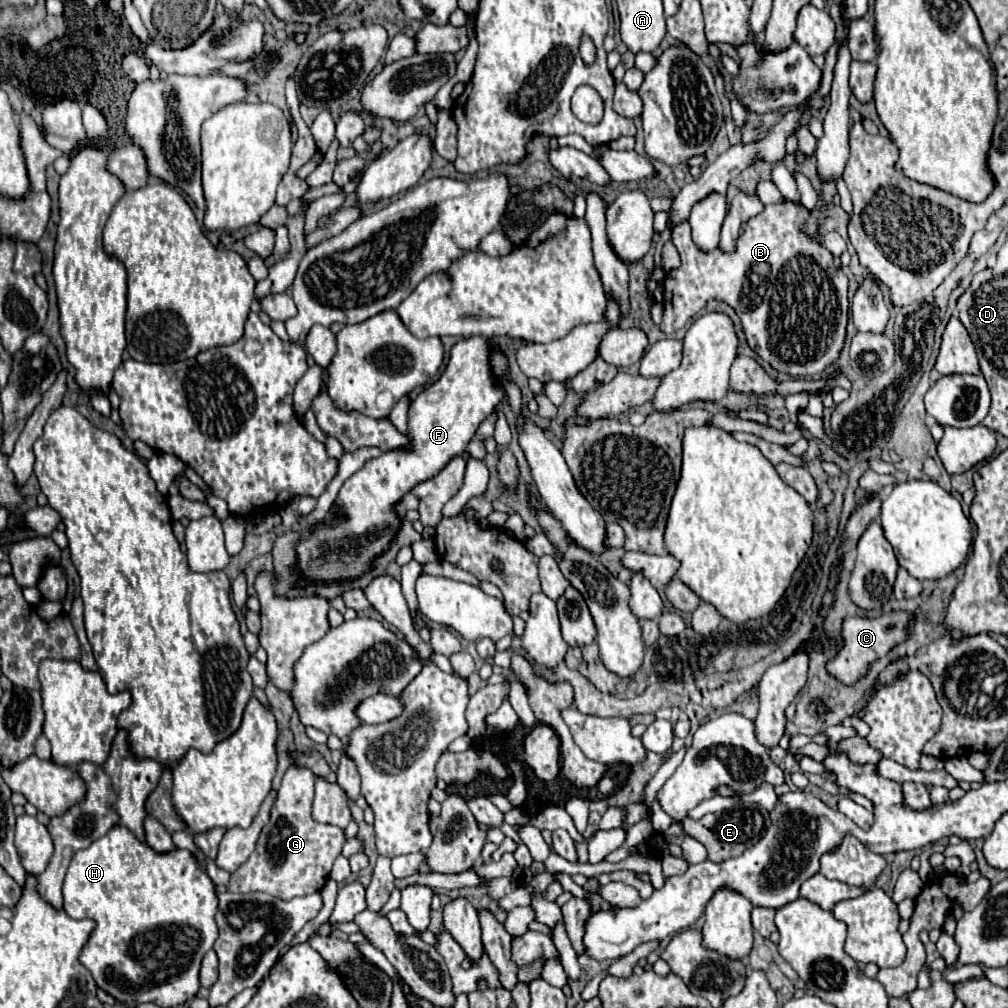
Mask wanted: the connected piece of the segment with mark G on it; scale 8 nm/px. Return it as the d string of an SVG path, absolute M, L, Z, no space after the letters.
M295 764L287 768L277 792L277 802L271 810L271 820L261 830L255 852L231 874L231 892L261 890L275 898L291 900L319 892L325 886L333 862L343 850L345 832L333 824L319 824L311 818L315 780L317 776L309 768L297 768Z

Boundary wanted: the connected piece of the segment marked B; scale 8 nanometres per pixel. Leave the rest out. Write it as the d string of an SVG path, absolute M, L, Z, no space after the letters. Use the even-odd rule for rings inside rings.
M783 200L777 206L765 206L765 210L753 216L743 234L737 240L735 252L723 252L715 248L711 252L703 252L691 240L691 226L687 220L673 228L671 240L681 256L681 266L667 272L665 276L665 314L661 322L661 330L671 334L687 324L687 320L697 314L707 300L723 300L735 308L741 318L741 324L747 334L749 346L773 368L779 372L787 372L791 376L813 376L823 372L829 364L839 358L845 340L847 326L847 276L841 268L835 266L833 256L827 248L815 242L803 228L811 210L807 210L801 202L791 204L791 200Z

